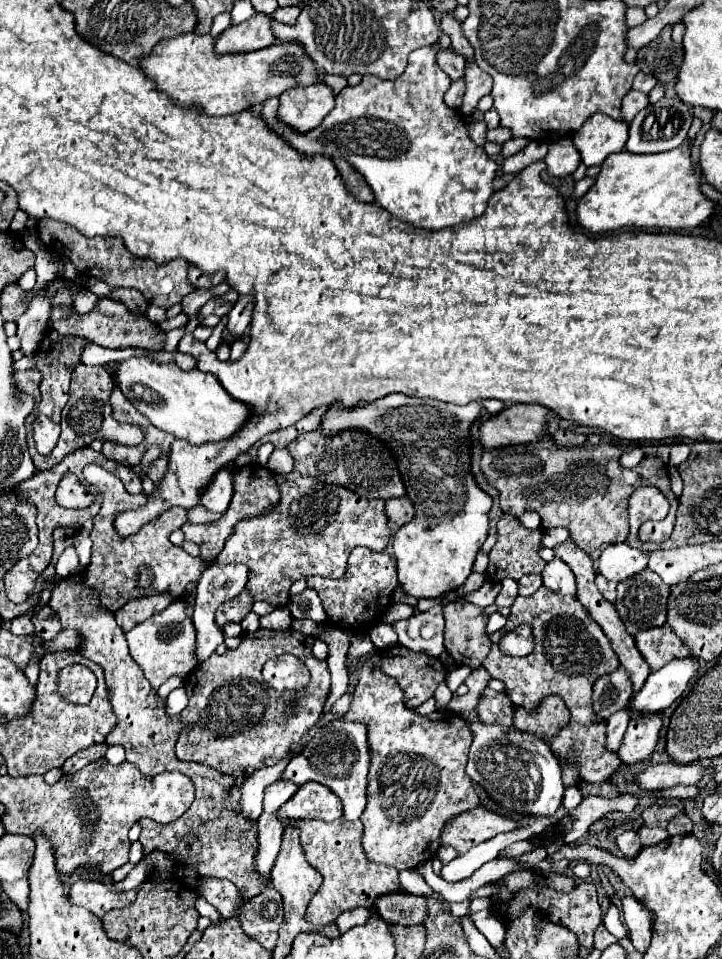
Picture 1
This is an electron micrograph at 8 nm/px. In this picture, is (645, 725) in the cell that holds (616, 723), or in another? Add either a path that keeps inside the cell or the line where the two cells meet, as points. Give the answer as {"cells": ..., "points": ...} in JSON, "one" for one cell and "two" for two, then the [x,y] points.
{"cells":"two","points":[[618,753],[619,748],[623,743],[624,735],[629,720],[633,716]]}

